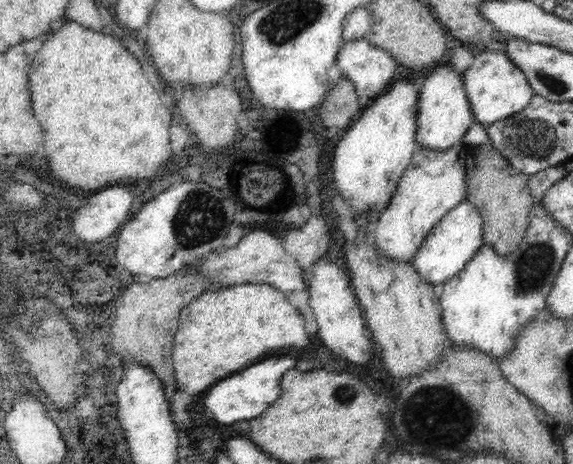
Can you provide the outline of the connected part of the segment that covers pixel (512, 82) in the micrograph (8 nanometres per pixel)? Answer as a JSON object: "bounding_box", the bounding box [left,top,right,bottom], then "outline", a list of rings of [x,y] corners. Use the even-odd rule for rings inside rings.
{"bounding_box":[463,51,535,126],"outline":[[[486,51],[474,56],[472,65],[463,73],[463,86],[475,122],[486,126],[519,113],[535,94],[526,75],[508,59],[505,51]]]}

